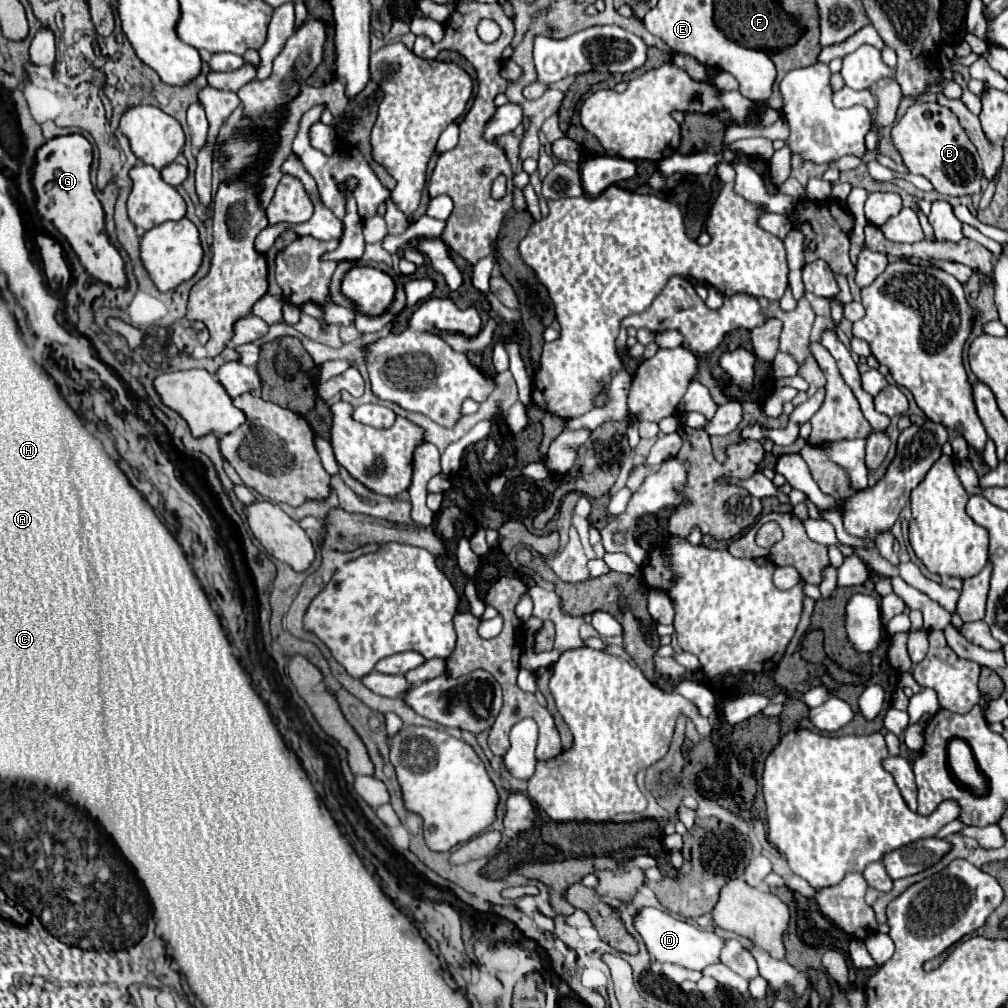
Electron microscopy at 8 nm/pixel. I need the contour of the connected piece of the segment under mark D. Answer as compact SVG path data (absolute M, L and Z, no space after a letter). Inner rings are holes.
M642 907L640 911L634 913L632 923L634 923L634 929L640 933L640 937L644 939L644 945L650 957L656 961L666 961L666 963L674 963L680 967L696 969L696 971L702 971L706 965L718 961L722 939L716 933L698 929L696 925L688 921L672 917L668 911L660 911L654 907Z

